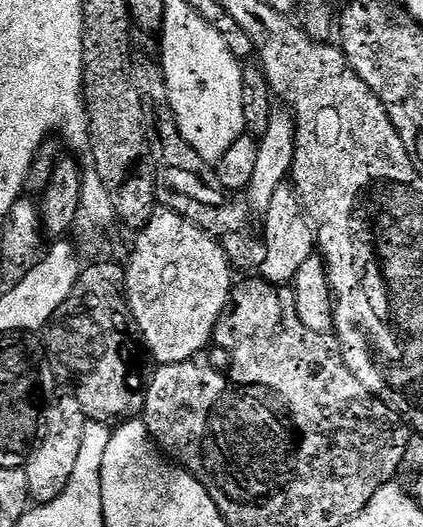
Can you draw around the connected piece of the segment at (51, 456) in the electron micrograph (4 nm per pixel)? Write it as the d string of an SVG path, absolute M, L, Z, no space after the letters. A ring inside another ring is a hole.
M76 396L59 397L48 406L48 412L44 415L44 436L28 456L24 469L28 480L28 496L41 505L50 504L58 499L58 495L62 495L62 491L66 491L66 483L70 483L70 475L74 475L74 467L78 463L78 451L82 451L82 435L86 435L89 422Z

